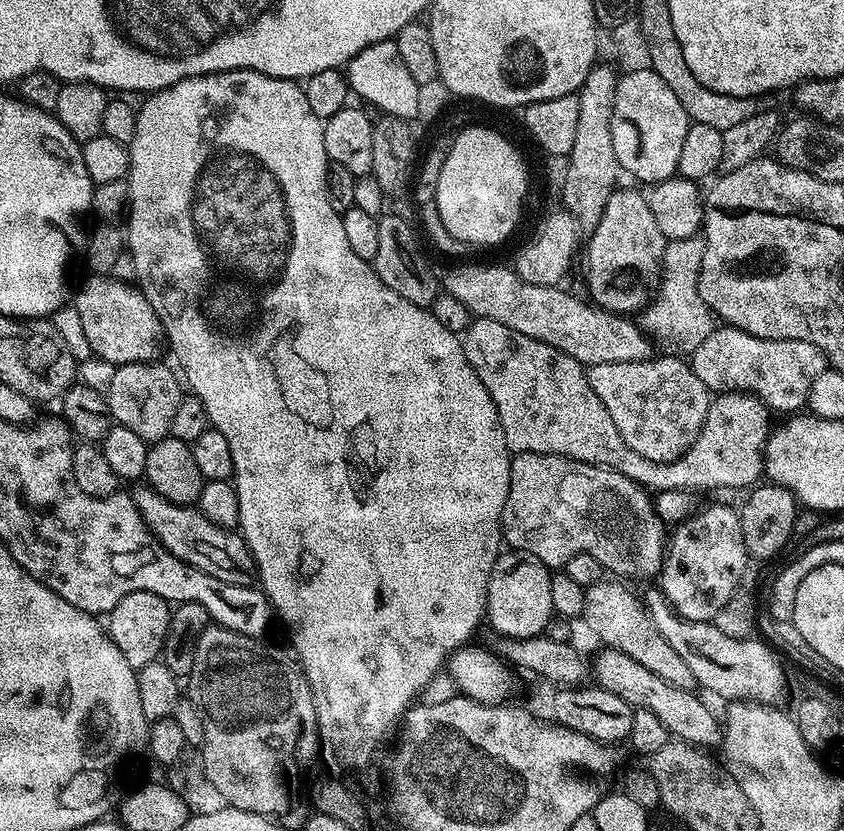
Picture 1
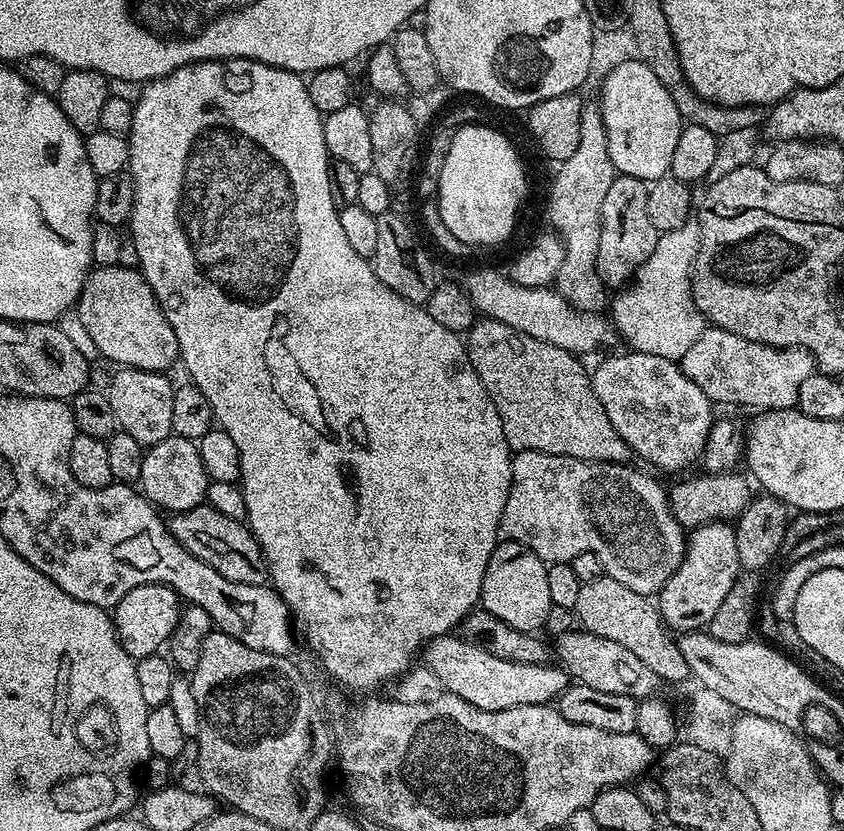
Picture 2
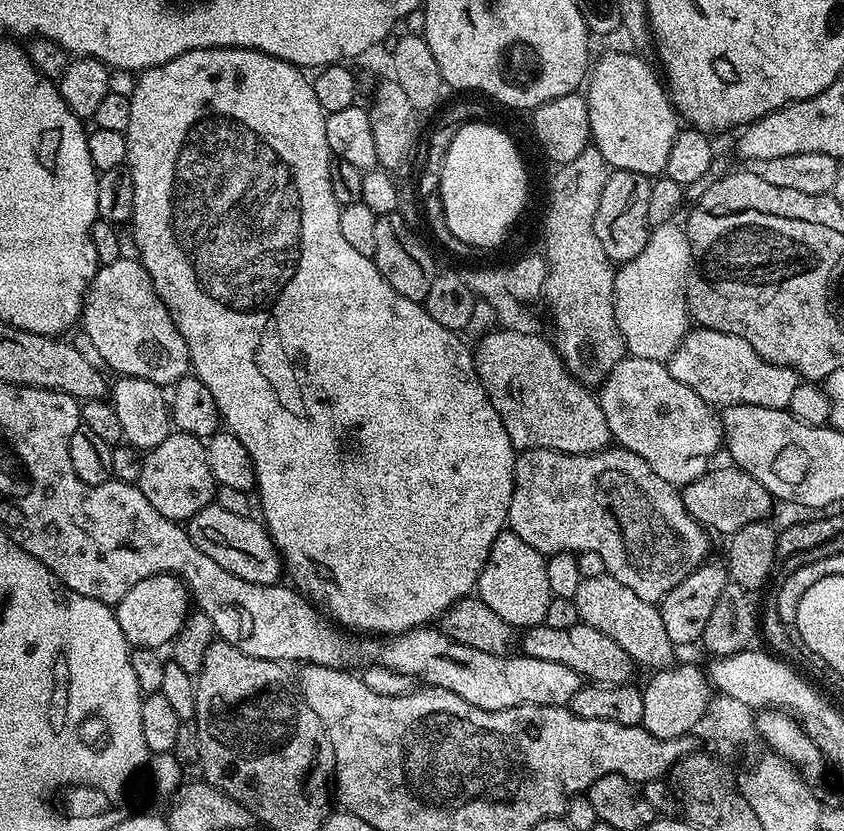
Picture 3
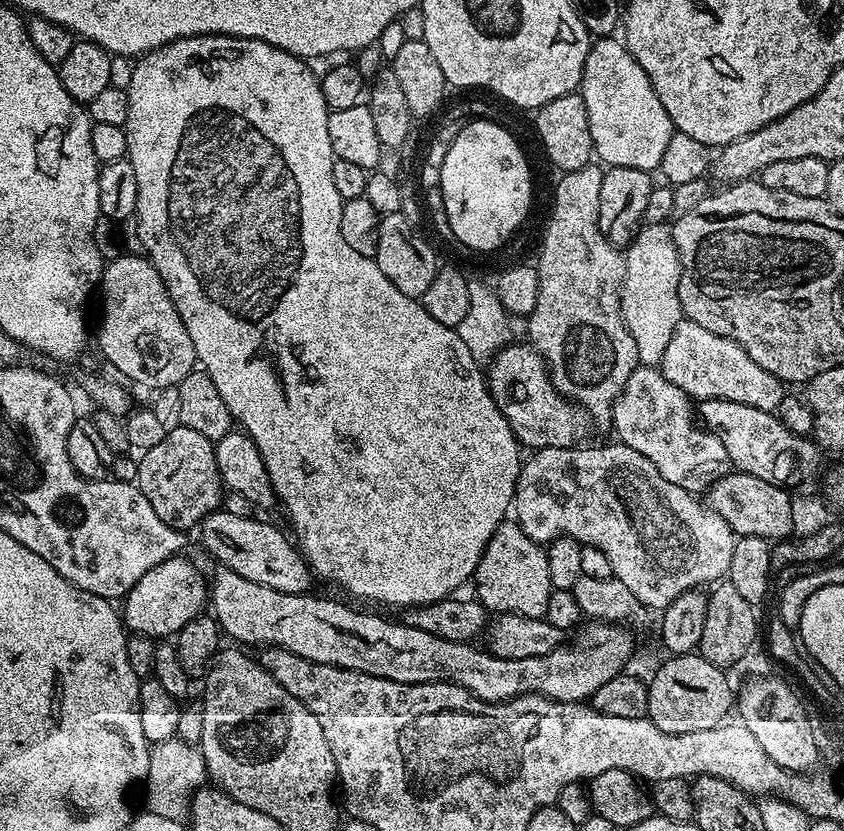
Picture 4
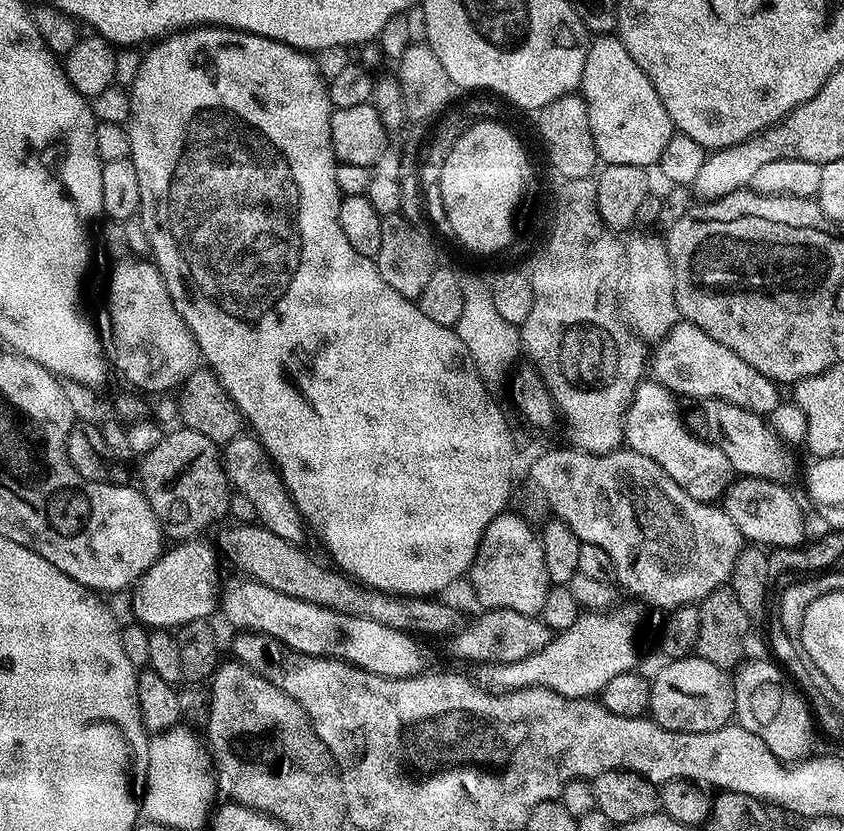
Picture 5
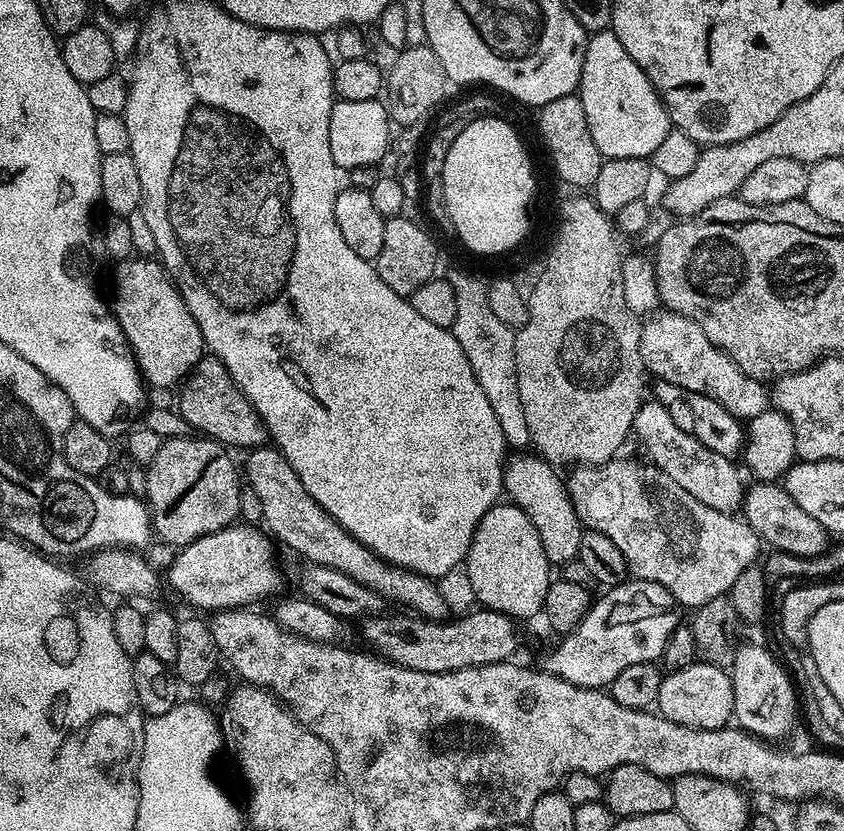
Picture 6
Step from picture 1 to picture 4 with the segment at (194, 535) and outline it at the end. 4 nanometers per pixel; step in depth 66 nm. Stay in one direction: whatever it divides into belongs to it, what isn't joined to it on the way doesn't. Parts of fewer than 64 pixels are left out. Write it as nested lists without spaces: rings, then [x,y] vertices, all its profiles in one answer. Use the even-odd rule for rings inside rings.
[[[214,511],[198,526],[200,540],[205,550],[217,560],[215,563],[219,567],[228,568],[250,582],[258,582],[258,586],[270,586],[270,590],[305,595],[311,589],[308,587],[314,581],[314,573],[308,567],[304,553],[298,550],[287,531],[279,532],[274,525],[256,519],[255,515],[238,518],[238,514]]]

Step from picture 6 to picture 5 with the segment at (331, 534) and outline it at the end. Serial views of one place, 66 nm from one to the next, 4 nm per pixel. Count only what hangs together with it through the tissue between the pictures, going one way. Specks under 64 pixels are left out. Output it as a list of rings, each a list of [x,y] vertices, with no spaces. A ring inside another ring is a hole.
[[[255,435],[235,436],[229,444],[223,445],[222,459],[229,485],[236,492],[246,494],[246,498],[250,498],[254,510],[258,510],[259,523],[274,534],[278,534],[278,538],[286,538],[286,542],[299,545],[304,524],[306,528],[305,517],[296,508],[292,495],[288,492],[284,481],[280,479],[279,471],[274,467],[272,459],[268,457],[268,451],[262,447]]]

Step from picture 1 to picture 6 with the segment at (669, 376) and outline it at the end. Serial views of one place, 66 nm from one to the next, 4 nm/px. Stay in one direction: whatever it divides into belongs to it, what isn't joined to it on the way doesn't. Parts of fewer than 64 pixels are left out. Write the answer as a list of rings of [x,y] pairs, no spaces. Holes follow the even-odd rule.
[[[655,398],[640,405],[634,436],[644,443],[644,448],[648,451],[647,459],[667,476],[674,478],[674,482],[678,482],[678,486],[682,486],[686,494],[694,494],[698,502],[719,512],[736,514],[741,511],[746,491],[746,484],[740,481],[741,469],[736,469],[729,457],[714,454],[714,450],[702,446],[698,438],[678,430],[678,426],[674,426],[674,418],[666,414],[666,406],[659,404]]]

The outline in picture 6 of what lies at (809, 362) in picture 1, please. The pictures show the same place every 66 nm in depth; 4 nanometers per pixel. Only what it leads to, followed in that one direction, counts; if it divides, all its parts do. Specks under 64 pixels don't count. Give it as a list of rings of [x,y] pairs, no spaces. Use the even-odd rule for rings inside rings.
[[[667,310],[657,311],[647,319],[640,329],[640,353],[645,369],[651,375],[653,372],[656,380],[674,382],[674,386],[706,394],[706,398],[714,398],[714,402],[724,406],[729,414],[742,422],[769,411],[769,389],[761,381],[747,376],[722,349],[715,348],[710,338],[702,334],[702,326],[698,326],[698,322],[690,322],[690,318]]]

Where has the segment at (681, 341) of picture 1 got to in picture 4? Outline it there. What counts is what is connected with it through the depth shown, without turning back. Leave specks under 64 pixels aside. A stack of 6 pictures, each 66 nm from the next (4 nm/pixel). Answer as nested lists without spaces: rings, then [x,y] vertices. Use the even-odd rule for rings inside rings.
[[[666,222],[643,225],[624,253],[620,312],[635,345],[638,346],[640,364],[655,367],[659,365],[670,338],[674,338],[674,330],[678,330],[678,326],[685,319],[678,298],[680,259],[672,241],[671,225]]]

